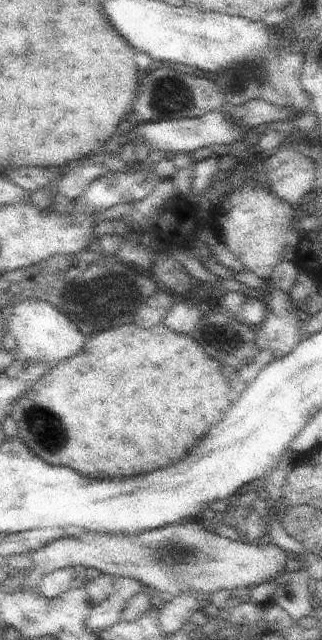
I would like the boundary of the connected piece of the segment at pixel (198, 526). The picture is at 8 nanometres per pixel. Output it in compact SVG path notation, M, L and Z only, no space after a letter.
M189 519L187 521L171 524L164 528L158 528L150 531L144 531L139 534L106 534L80 530L77 535L69 537L60 537L46 547L28 551L34 569L28 574L28 579L19 591L26 591L30 587L38 588L40 581L46 575L64 567L72 568L95 568L104 574L112 575L115 579L121 576L139 580L147 589L156 592L169 592L171 595L180 595L186 589L196 589L204 598L208 598L214 591L220 589L238 589L238 587L257 587L270 583L278 579L282 573L286 572L286 561L291 557L285 551L282 551L278 545L275 545L270 539L257 544L250 544L241 540L231 541L220 537L211 532L205 523L199 519Z

